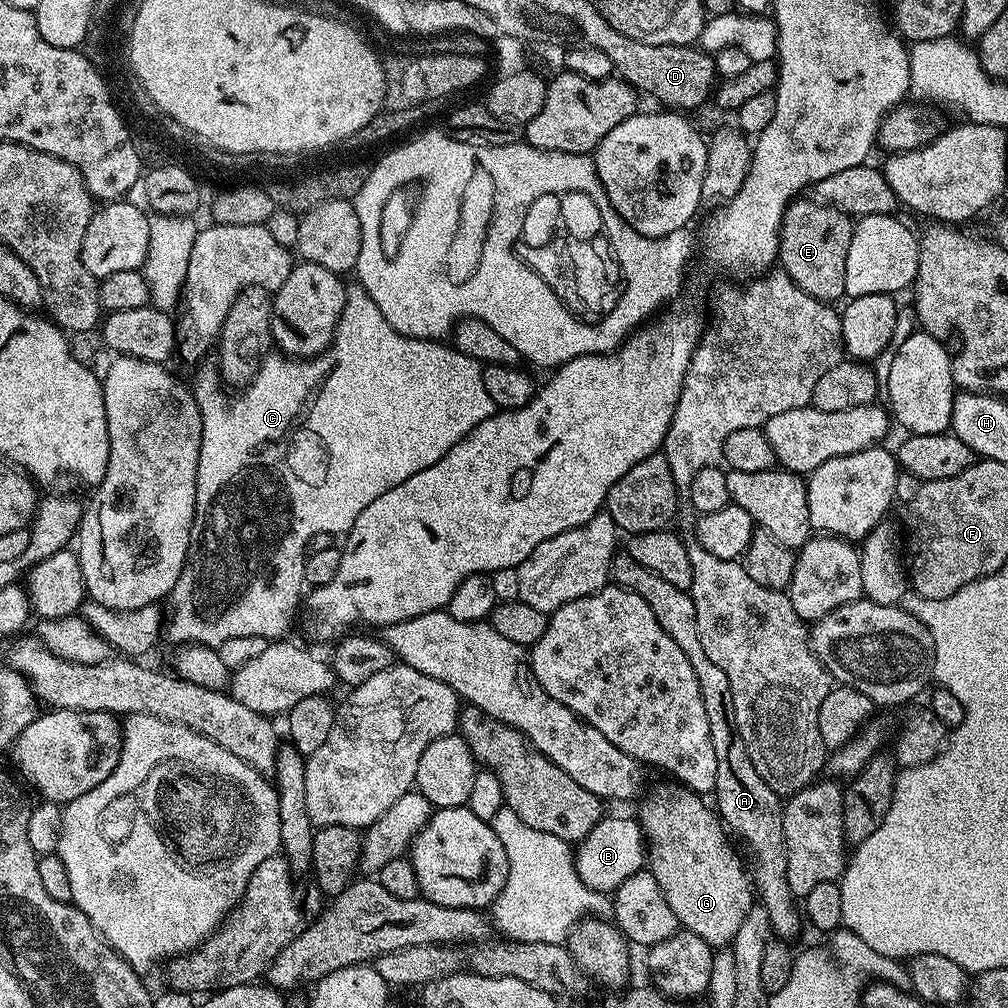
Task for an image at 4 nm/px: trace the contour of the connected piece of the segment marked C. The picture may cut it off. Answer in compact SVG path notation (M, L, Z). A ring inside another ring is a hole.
M356 286L346 298L346 306L336 323L336 331L332 333L332 342L328 349L311 358L293 358L283 354L269 354L262 362L258 374L231 400L229 393L222 387L215 367L204 368L196 376L194 395L200 407L202 418L202 442L198 454L198 470L196 471L196 513L192 527L192 541L188 547L188 561L184 563L178 582L172 587L172 636L179 642L199 642L203 645L219 646L230 638L261 636L270 642L287 637L292 628L292 615L297 615L306 592L304 582L304 557L308 551L308 543L314 534L326 531L327 534L347 534L352 529L358 514L394 486L406 482L418 470L426 470L426 466L434 466L462 438L474 430L486 418L496 413L494 398L486 391L484 370L479 360L470 358L459 352L455 346L438 340L419 340L403 336L386 322L382 310L374 304L370 294Z

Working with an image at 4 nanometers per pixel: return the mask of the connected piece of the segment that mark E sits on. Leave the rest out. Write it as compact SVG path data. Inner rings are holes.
M815 198L803 199L793 200L784 211L784 221L780 224L779 267L815 300L843 301L846 296L846 254L850 254L853 217Z

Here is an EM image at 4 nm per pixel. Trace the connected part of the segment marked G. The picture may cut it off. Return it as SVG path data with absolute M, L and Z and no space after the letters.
M688 790L683 793L684 804L671 804L664 796L652 796L640 808L640 816L638 815L638 823L644 829L644 838L647 844L646 848L646 868L647 871L654 874L654 878L658 882L658 886L662 886L662 894L666 894L666 902L670 902L670 910L674 910L674 914L678 918L680 928L685 932L693 932L698 934L698 938L702 938L702 942L706 942L713 948L727 949L732 943L732 939L738 934L738 928L742 926L742 920L746 918L746 914L754 906L754 884L744 873L744 864L740 861L738 853L732 849L732 844L728 841L729 833L726 831L725 825L722 823L719 815L711 807L708 808L703 804L701 797L697 793Z

